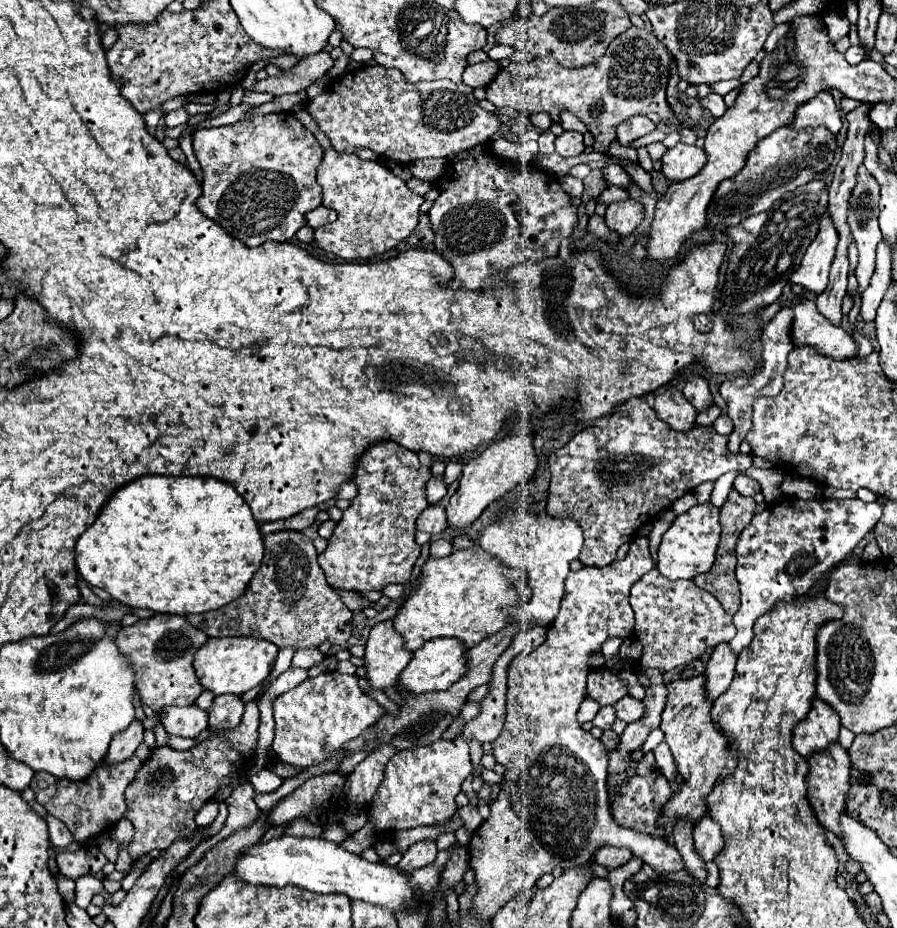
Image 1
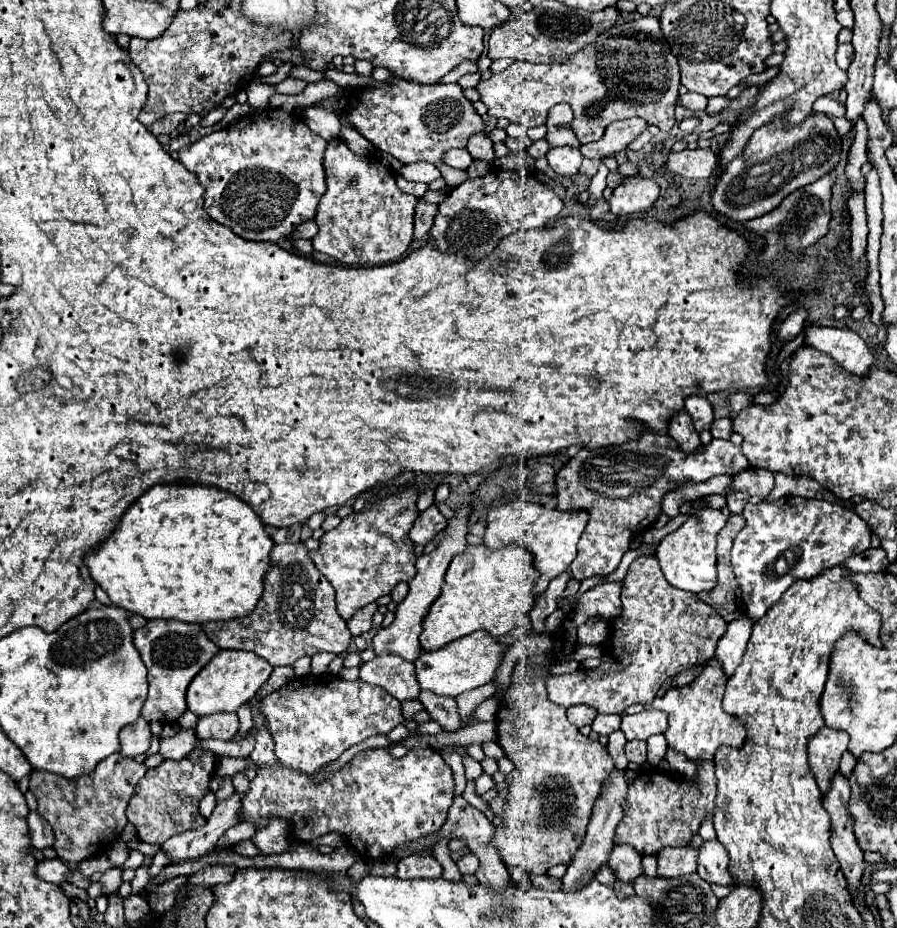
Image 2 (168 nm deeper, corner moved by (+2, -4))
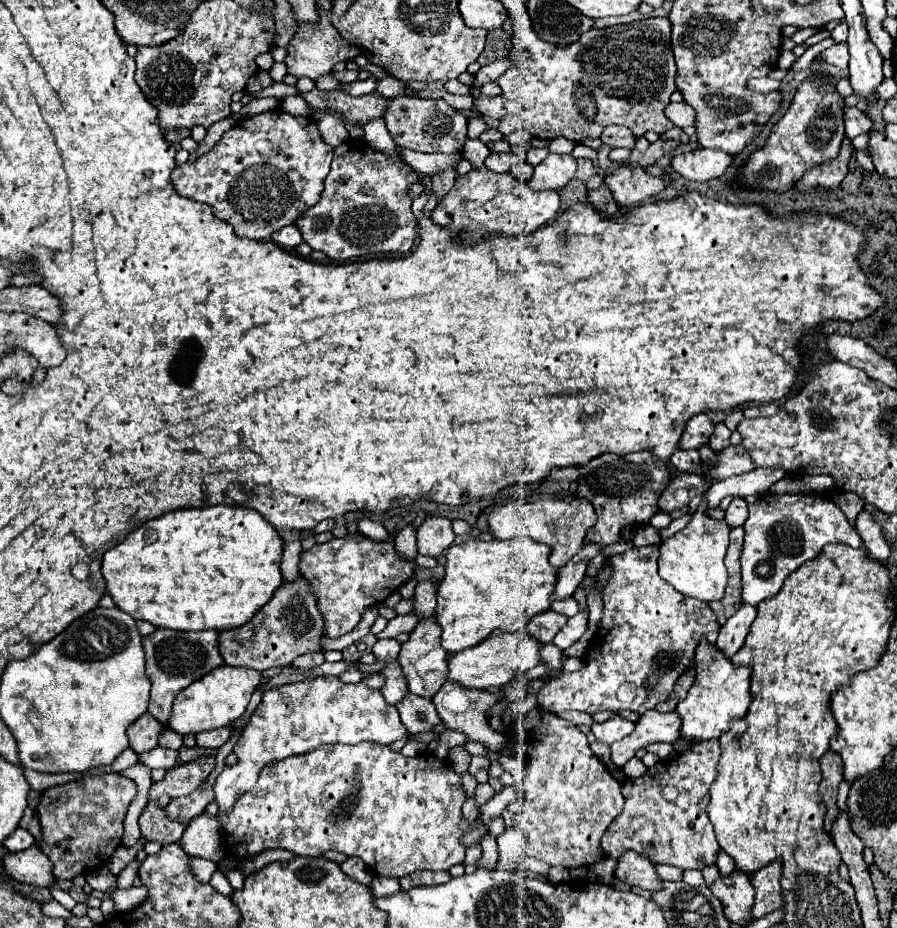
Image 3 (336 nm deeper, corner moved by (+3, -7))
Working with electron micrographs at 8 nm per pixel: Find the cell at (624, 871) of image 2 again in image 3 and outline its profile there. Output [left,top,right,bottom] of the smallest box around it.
[614,850,662,890]

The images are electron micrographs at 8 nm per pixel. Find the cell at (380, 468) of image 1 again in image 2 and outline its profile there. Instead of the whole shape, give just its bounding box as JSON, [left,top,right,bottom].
[309,489,417,621]

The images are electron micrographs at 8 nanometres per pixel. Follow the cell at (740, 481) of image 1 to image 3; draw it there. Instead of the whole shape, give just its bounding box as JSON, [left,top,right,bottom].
[724,498,748,528]

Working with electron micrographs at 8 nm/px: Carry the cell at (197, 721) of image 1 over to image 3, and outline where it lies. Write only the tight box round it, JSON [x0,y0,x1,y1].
[138,748,178,770]

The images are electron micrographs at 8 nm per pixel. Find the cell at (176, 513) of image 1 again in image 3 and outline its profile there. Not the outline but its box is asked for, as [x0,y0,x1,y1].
[102,504,282,630]

